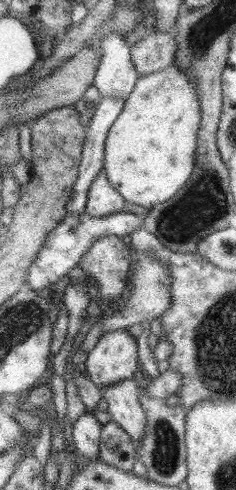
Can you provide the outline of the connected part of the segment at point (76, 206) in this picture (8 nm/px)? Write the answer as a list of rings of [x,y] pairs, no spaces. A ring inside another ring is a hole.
[[[100,98],[95,113],[86,129],[83,159],[79,169],[77,185],[67,206],[69,214],[84,213],[88,203],[88,192],[105,168],[105,146],[108,133],[124,110],[127,98]]]

